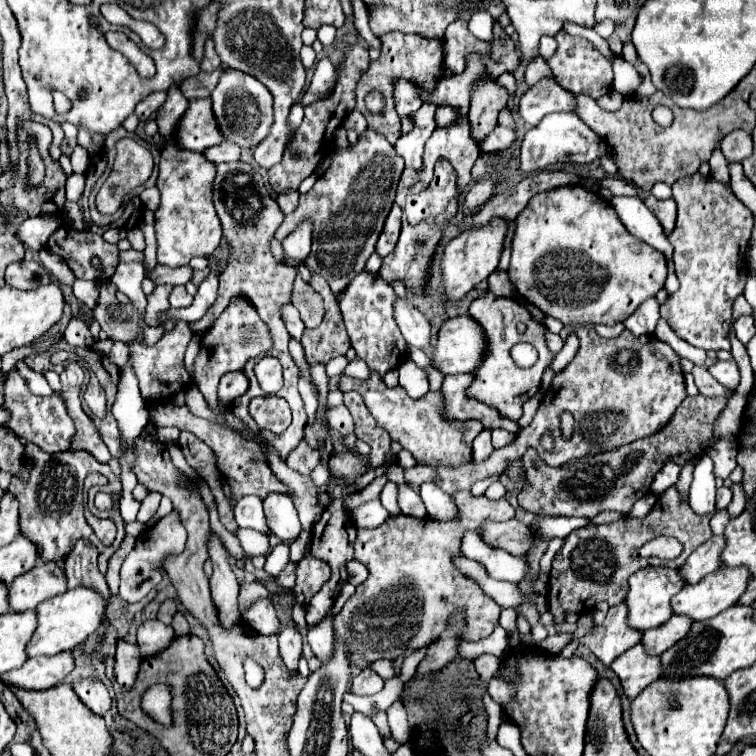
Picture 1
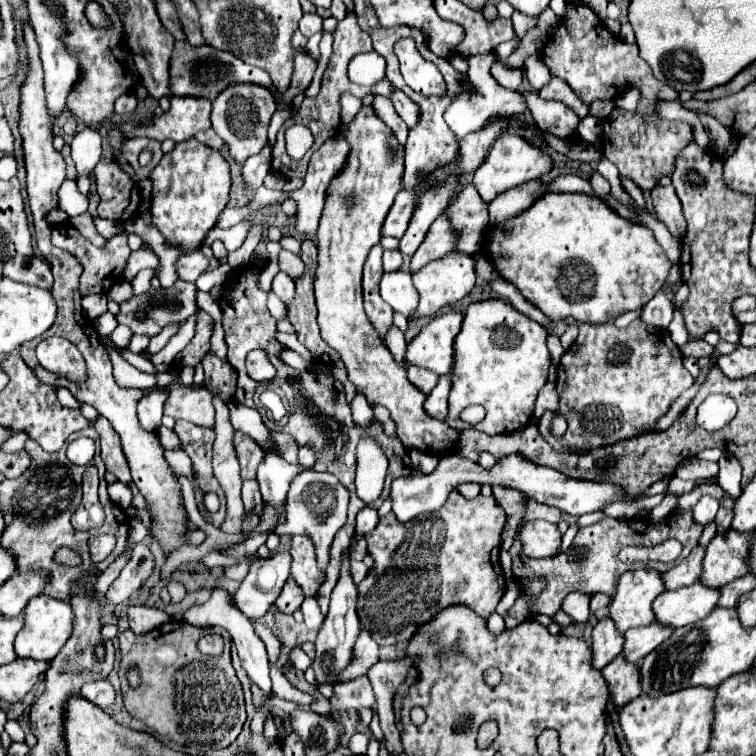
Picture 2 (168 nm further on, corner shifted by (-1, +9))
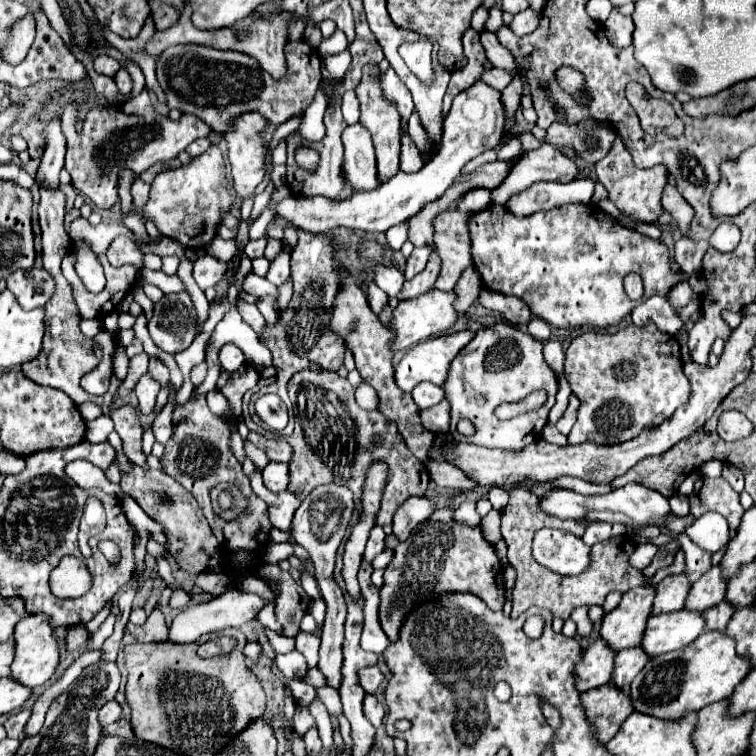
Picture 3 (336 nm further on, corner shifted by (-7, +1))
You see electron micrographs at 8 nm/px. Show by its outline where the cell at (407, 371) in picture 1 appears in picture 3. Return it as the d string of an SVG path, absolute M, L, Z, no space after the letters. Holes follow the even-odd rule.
M419 383L415 387L415 391L411 393L415 403L421 407L421 409L427 409L427 407L433 407L437 405L439 401L443 401L443 389L437 387L437 385L431 385L431 383Z

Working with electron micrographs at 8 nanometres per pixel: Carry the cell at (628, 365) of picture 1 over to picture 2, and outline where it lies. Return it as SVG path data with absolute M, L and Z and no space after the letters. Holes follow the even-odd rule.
M635 319L629 327L617 329L613 323L603 325L579 325L579 335L575 343L565 351L561 363L557 367L557 393L559 393L559 409L567 417L567 433L563 439L553 439L549 435L551 413L545 411L537 421L539 435L555 449L565 453L591 451L603 445L617 443L627 437L641 435L657 425L657 421L667 415L671 405L695 383L689 371L683 367L683 357L679 347L671 341L667 329L657 329Z

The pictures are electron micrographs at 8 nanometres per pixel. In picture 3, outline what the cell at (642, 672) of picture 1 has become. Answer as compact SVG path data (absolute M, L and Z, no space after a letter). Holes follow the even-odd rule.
M611 683L583 693L581 705L589 723L595 727L595 739L601 745L605 745L617 733L617 727L623 723L623 719L633 713L627 693L615 691Z

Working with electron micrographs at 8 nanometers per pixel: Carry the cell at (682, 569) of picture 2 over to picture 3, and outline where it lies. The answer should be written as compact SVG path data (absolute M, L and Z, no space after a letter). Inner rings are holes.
M685 573L681 575L669 575L665 577L657 587L655 587L655 601L653 601L653 611L651 615L661 615L661 613L673 613L679 611L685 603L687 591L689 591L689 579Z

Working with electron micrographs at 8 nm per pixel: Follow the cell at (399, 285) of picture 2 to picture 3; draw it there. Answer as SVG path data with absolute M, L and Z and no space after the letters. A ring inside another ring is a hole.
M375 265L373 271L371 271L371 277L373 277L373 283L377 287L381 287L387 295L391 297L397 297L397 293L401 291L403 287L403 273L397 269L397 267L389 267L389 265Z

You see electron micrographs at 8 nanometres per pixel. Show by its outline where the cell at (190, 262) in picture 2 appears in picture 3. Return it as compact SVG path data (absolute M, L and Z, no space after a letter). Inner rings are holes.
M211 255L199 257L195 261L195 265L193 265L193 277L195 277L199 289L203 289L203 291L207 287L215 287L223 279L225 271L227 271L227 263L219 261L219 259L211 257Z

